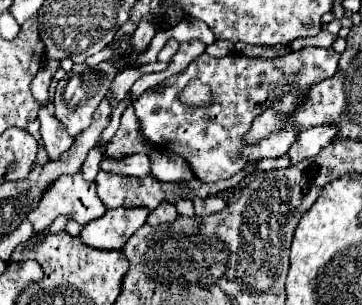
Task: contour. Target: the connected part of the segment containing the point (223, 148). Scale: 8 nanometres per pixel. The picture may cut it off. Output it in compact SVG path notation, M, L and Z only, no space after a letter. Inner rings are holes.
M304 46L298 52L288 52L286 56L274 60L248 58L242 54L230 54L224 58L212 58L208 54L202 54L184 72L162 82L164 92L146 90L134 102L140 132L154 146L180 154L198 180L226 180L242 172L249 161L280 158L288 152L288 148L294 144L298 136L297 129L289 124L286 124L283 130L270 134L252 146L245 146L242 138L250 130L252 120L260 116L264 108L276 108L276 112L282 114L296 112L296 104L304 100L304 92L308 92L312 84L318 84L320 80L326 80L332 74L336 74L338 58L340 54L336 54L334 48L314 46ZM194 76L200 78L204 84L212 86L214 104L198 110L190 108L186 114L186 106L178 100L178 94ZM278 96L280 104L274 104Z

